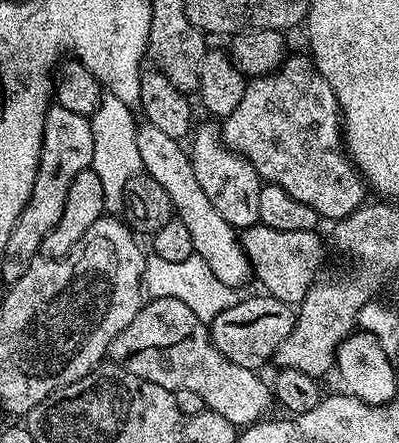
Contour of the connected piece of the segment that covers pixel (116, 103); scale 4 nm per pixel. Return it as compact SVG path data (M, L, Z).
M105 93L102 94L99 109L89 119L95 141L91 170L99 173L99 181L103 181L105 209L109 213L122 210L125 201L125 186L131 181L131 177L135 177L142 170L139 146L136 145L139 119L133 115L136 115L134 108L123 105L119 97Z

